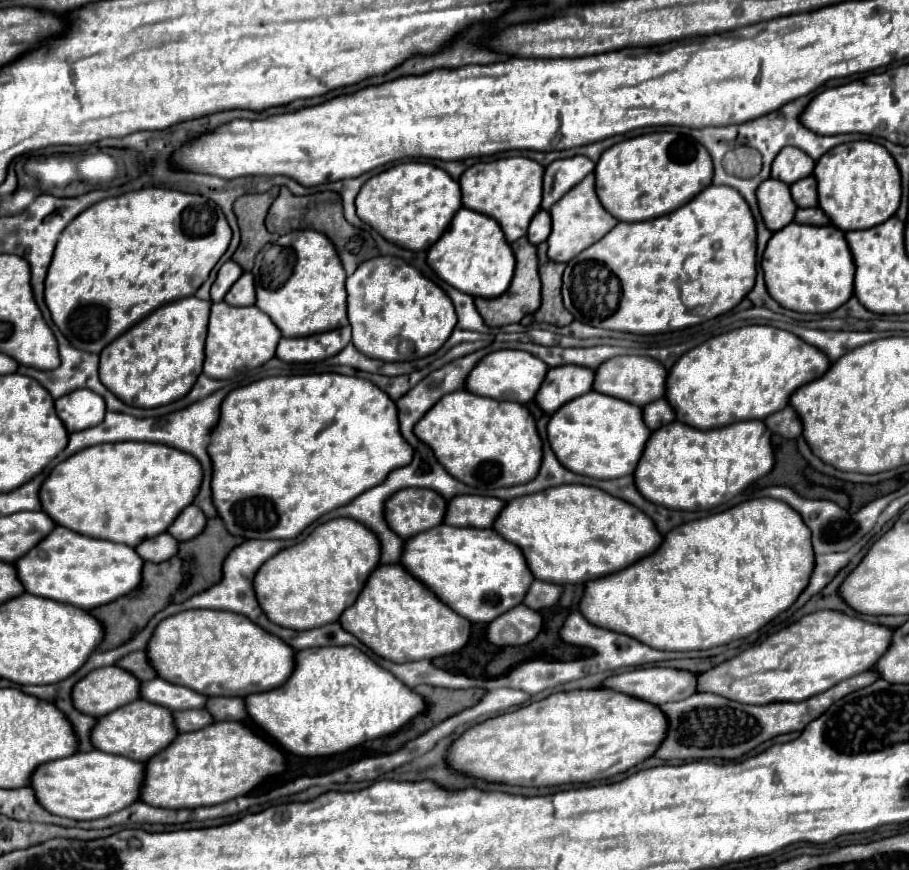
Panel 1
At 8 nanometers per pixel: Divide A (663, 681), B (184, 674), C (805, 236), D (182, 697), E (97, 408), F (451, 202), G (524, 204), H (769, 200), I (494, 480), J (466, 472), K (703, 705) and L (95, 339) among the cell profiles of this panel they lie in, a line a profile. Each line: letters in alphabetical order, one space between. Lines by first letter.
A
B
C
D
E
F
G
H
I J
K
L

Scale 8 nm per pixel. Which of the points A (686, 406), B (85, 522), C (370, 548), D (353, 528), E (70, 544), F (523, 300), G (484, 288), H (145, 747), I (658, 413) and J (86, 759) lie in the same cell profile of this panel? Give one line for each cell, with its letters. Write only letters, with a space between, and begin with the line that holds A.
A
B
C D
E
F
G
H
I
J

